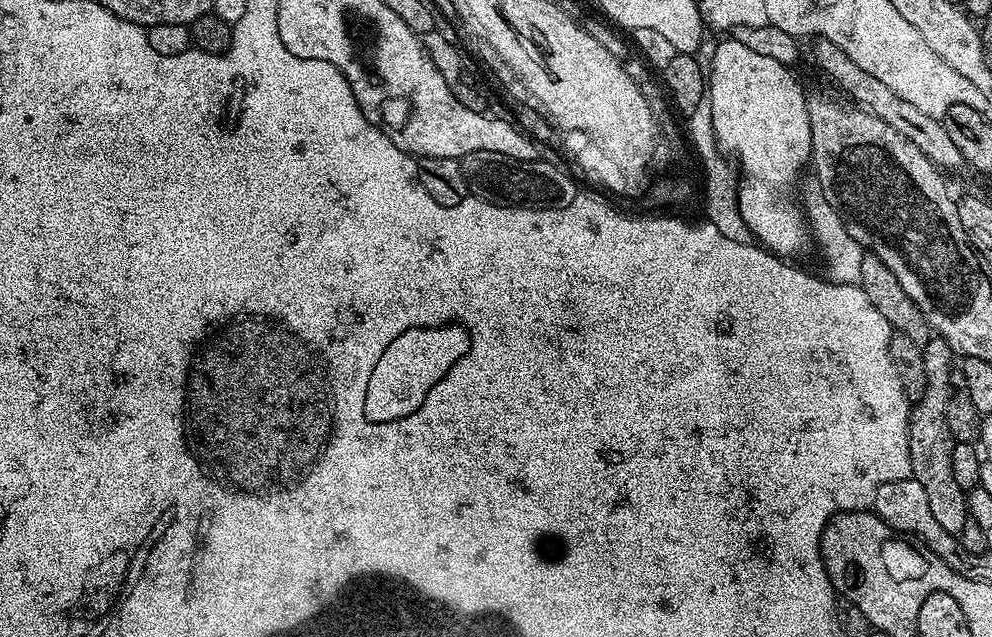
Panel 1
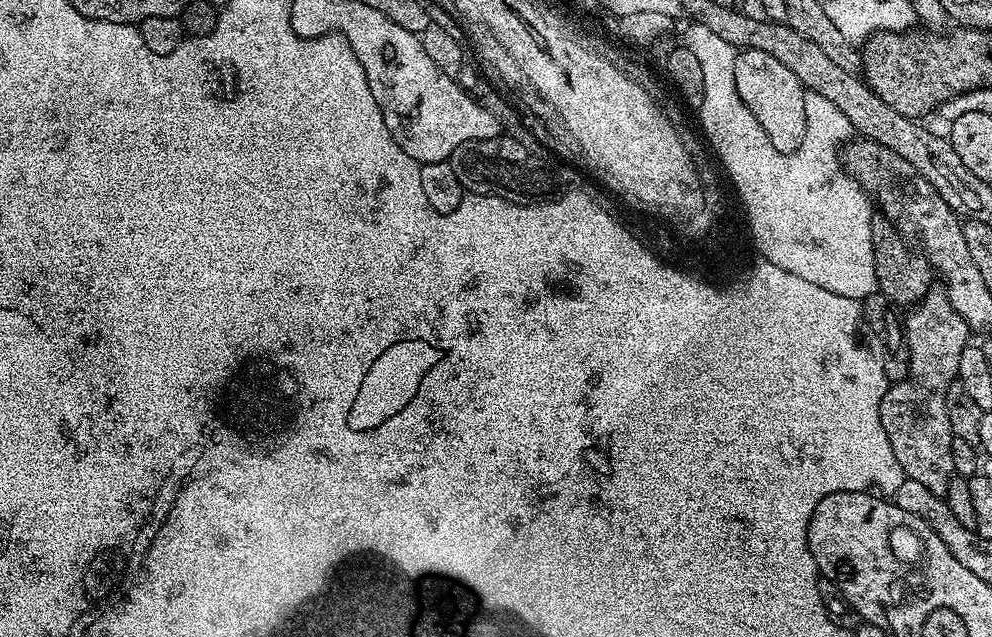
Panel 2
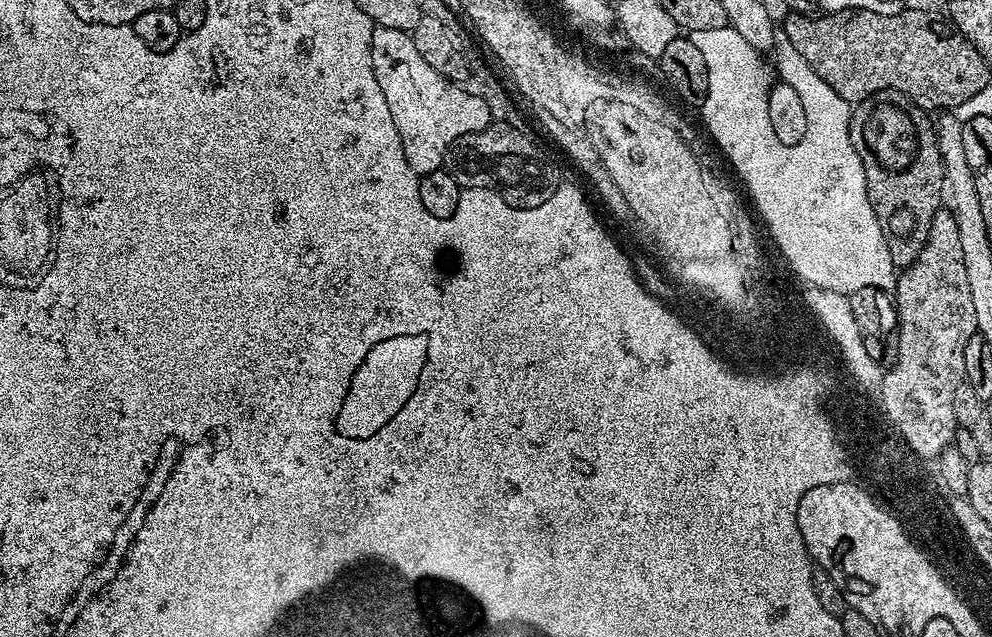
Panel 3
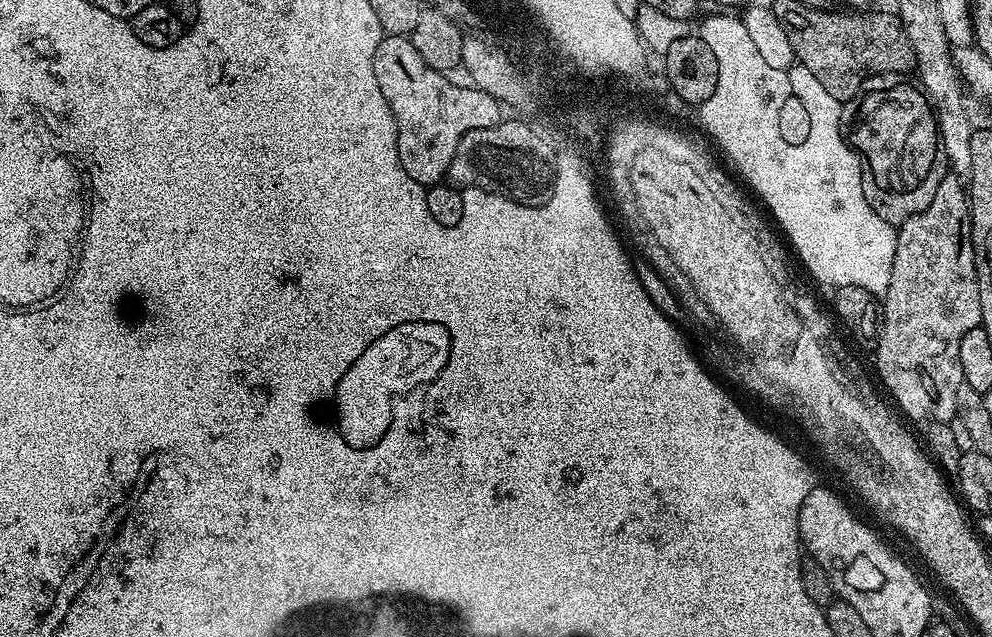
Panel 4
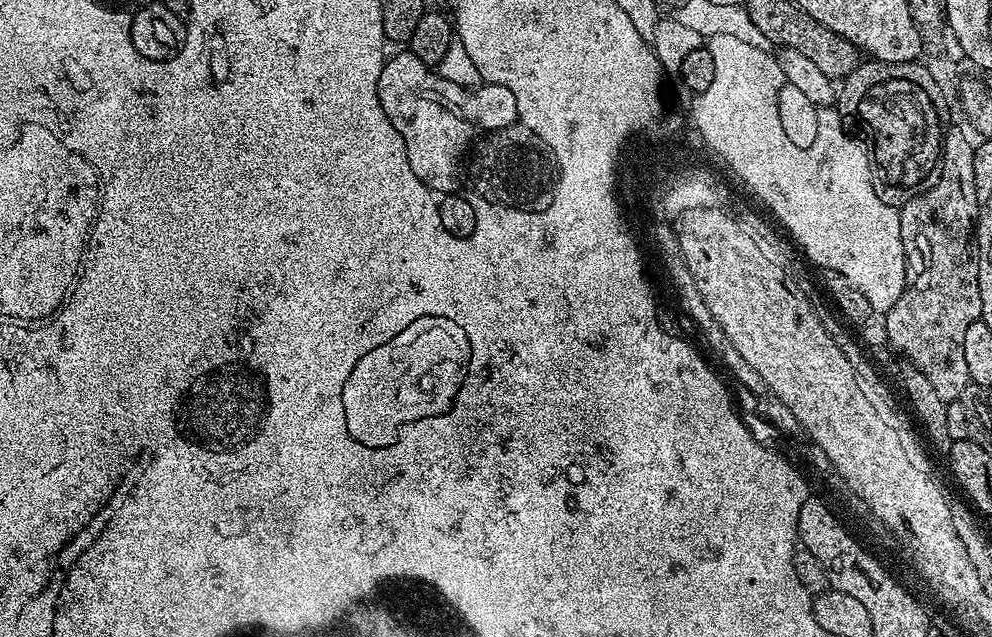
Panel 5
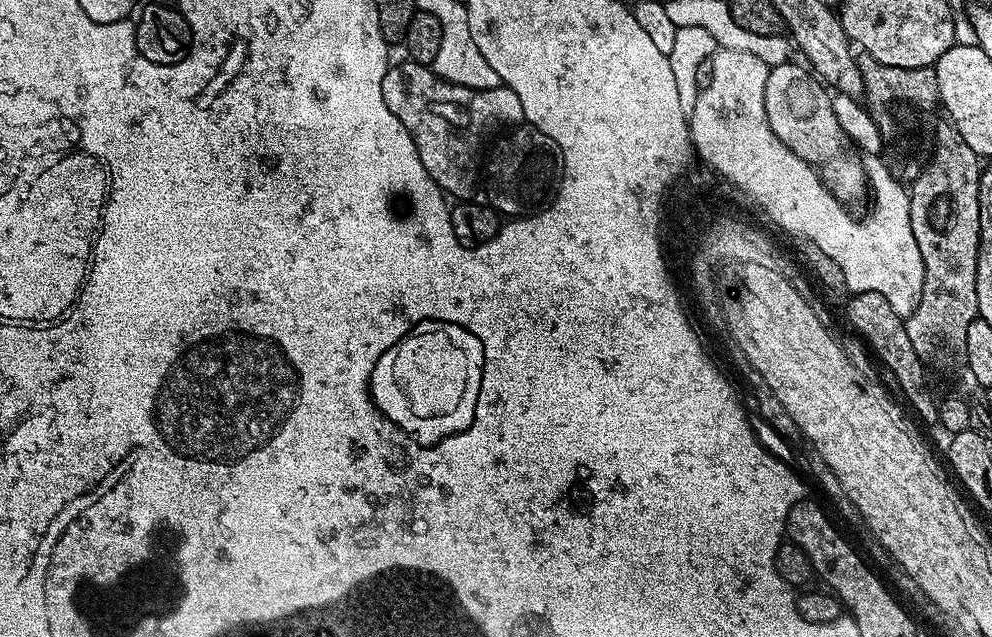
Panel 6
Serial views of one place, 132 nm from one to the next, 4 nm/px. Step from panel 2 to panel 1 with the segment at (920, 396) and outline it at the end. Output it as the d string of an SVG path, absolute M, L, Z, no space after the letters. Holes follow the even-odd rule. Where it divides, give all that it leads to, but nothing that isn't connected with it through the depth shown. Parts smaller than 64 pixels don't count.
M939 338L929 339L923 345L924 365L926 366L926 390L919 400L911 405L908 414L908 445L910 446L911 479L922 482L926 490L926 502L930 502L930 514L942 530L959 537L962 526L970 519L968 514L968 497L954 479L954 470L950 470L950 454L954 454L954 439L950 426L946 422L946 406L953 383L952 359L954 353L946 341Z

